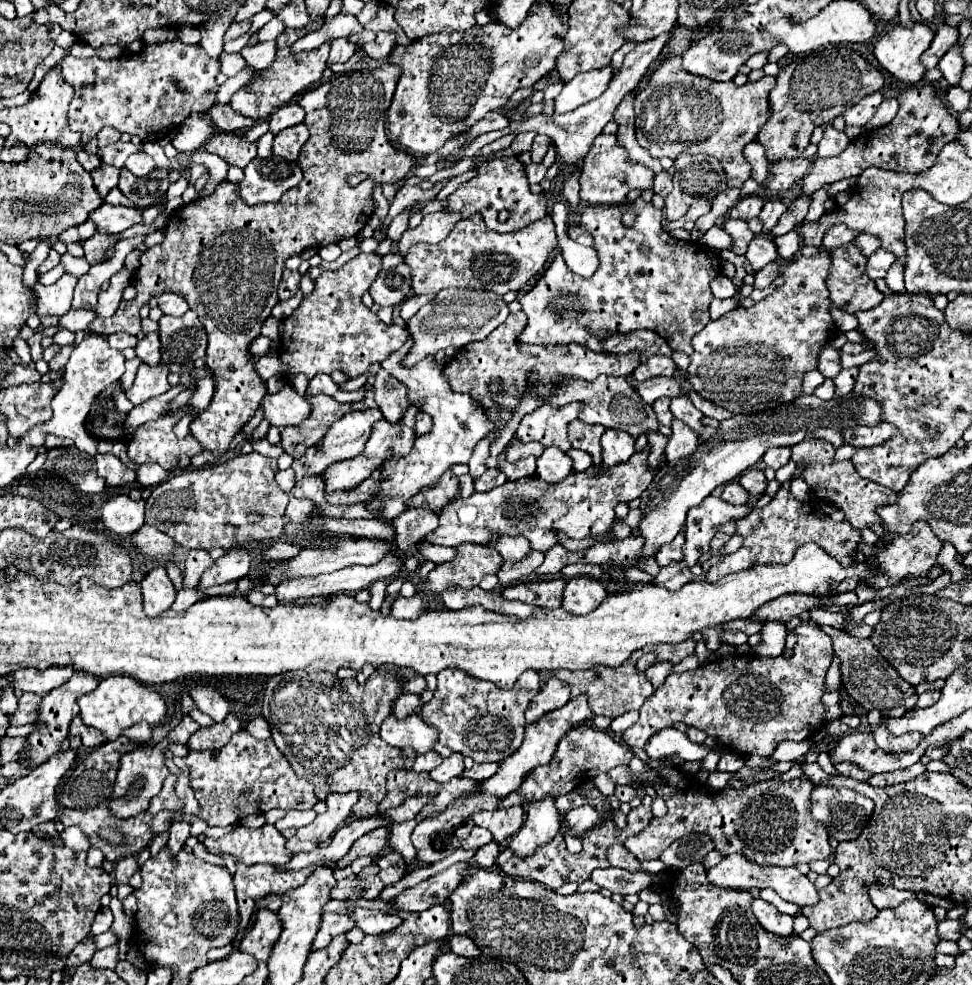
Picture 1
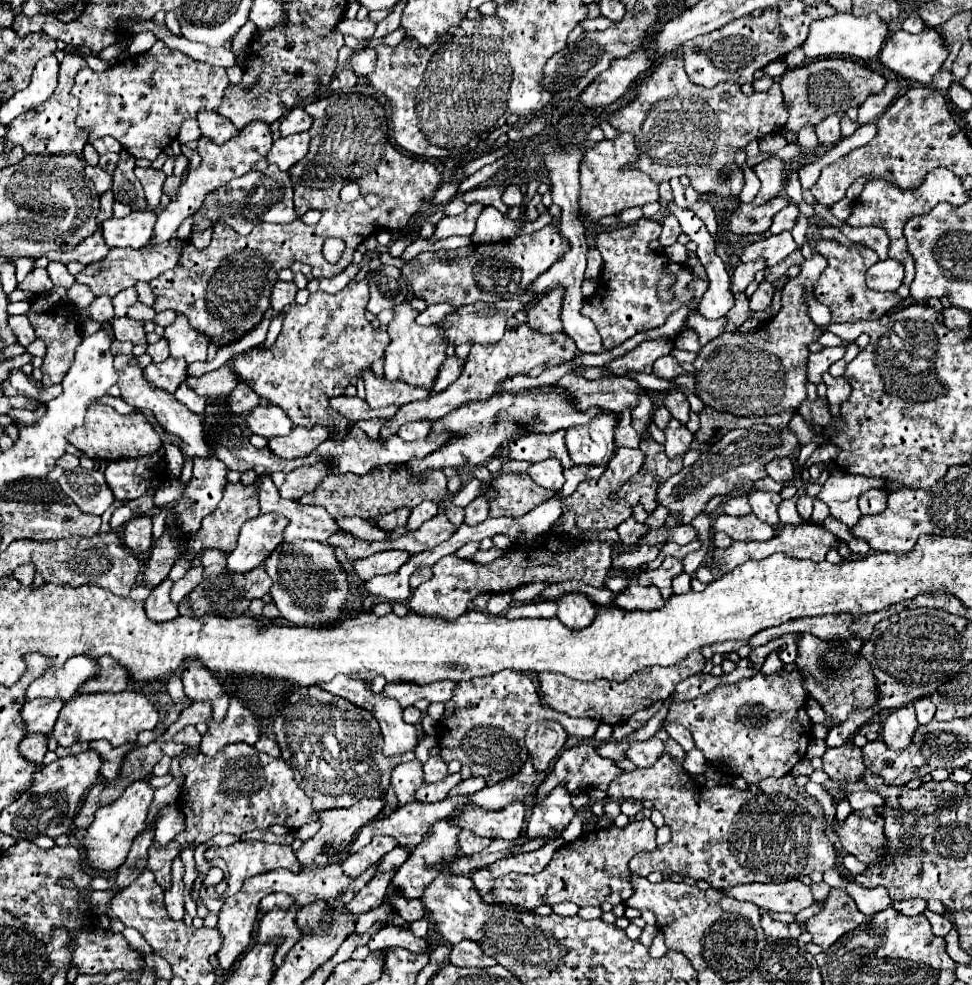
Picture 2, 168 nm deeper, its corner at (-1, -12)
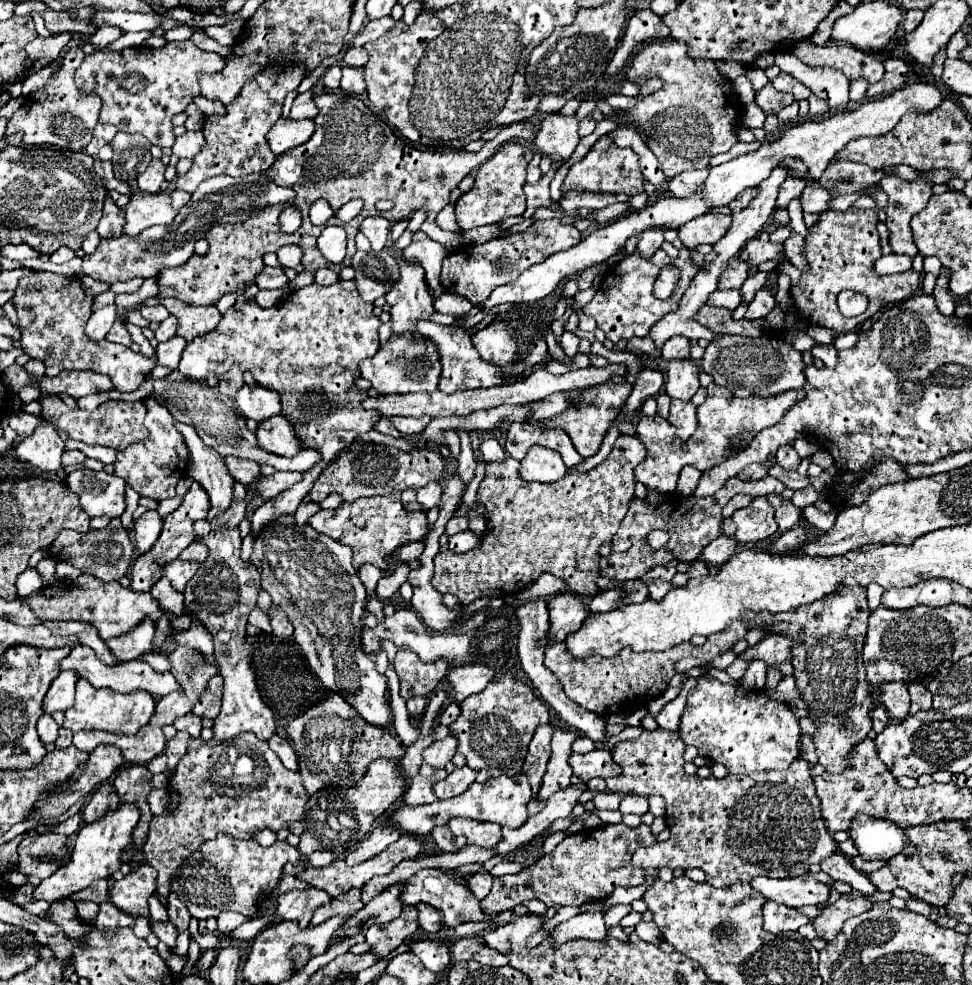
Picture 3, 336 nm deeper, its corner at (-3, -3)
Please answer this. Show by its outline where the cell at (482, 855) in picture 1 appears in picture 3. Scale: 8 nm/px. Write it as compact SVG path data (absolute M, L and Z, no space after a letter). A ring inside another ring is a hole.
M477 872L477 874L469 876L467 886L469 886L469 890L473 892L473 896L477 896L477 900L483 900L483 898L489 894L489 890L491 890L491 880L493 880L491 874Z

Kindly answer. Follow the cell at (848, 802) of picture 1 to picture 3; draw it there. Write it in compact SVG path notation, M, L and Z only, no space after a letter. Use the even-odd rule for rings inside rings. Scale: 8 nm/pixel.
M857 816L849 830L863 860L891 860L907 844L909 838L903 828L889 820Z

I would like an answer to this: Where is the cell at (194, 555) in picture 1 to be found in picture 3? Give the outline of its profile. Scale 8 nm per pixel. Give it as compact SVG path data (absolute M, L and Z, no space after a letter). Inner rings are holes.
M175 558L163 566L163 576L173 584L173 588L177 592L183 592L187 582L195 576L197 568L199 568L197 562L183 562L183 560Z

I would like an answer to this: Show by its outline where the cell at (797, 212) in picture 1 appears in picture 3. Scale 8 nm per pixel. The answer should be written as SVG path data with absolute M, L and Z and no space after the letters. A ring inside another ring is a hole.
M753 238L747 242L747 246L739 252L739 258L747 262L749 266L759 266L761 262L771 260L775 254L783 252L783 244L773 244L773 242L761 242L759 238Z

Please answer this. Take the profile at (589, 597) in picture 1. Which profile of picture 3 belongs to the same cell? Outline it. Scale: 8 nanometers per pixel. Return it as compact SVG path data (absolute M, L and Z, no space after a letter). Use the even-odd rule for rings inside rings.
M571 592L555 594L547 598L547 610L549 610L549 632L547 632L547 644L561 642L569 634L577 632L587 618L585 604L579 596L573 596Z

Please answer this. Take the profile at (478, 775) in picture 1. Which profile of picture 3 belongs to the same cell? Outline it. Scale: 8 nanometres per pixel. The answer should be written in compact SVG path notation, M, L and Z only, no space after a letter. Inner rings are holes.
M467 766L463 768L455 768L445 780L435 782L433 784L433 792L439 800L447 800L447 798L455 798L459 794L463 794L473 782L475 782L475 772Z

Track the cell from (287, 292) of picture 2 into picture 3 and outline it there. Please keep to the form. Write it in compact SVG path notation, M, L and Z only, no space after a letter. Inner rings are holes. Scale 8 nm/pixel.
M263 266L263 270L259 272L259 276L255 278L255 284L259 290L277 290L281 286L285 286L289 280L283 274L283 268L271 268L271 266Z

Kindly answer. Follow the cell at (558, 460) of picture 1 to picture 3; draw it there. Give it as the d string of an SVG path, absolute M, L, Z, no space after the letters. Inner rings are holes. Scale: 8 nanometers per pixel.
M541 446L529 448L519 468L519 476L525 482L555 482L565 474L567 468L565 464L561 464L557 452Z

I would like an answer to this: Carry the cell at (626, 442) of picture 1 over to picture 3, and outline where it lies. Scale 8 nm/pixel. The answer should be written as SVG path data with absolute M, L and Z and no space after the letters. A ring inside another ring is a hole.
M619 436L611 454L593 470L577 472L569 470L557 482L541 484L541 482L523 482L519 478L519 462L511 456L501 462L487 462L485 478L477 490L477 502L487 512L487 530L481 534L477 548L455 554L455 552L439 552L433 560L433 586L439 592L451 592L463 606L469 606L477 598L497 598L507 594L517 594L525 586L533 584L541 574L549 572L559 576L567 590L577 596L595 596L599 592L599 546L613 540L621 520L627 514L627 504L635 496L635 466L645 458L645 446L633 436Z

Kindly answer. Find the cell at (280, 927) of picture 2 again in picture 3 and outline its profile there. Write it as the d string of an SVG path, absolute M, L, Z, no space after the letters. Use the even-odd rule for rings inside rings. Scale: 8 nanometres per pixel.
M307 888L307 890L293 890L293 892L285 892L277 898L277 914L283 920L297 920L297 922L305 922L303 926L307 928L313 912L323 906L329 904L331 896L325 894L319 888Z

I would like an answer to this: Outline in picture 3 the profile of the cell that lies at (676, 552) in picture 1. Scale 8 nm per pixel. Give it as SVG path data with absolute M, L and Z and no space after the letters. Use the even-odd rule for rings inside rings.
M671 560L663 566L655 566L643 574L643 582L649 588L649 596L653 600L661 600L671 590L671 578L677 572L677 560Z

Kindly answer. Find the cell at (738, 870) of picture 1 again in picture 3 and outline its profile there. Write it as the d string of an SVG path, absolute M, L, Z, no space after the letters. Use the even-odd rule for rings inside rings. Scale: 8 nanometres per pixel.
M803 874L797 878L785 878L785 880L757 876L757 880L753 880L751 884L767 900L775 900L789 908L801 908L807 904L823 906L829 900L829 886L817 882L811 874Z

